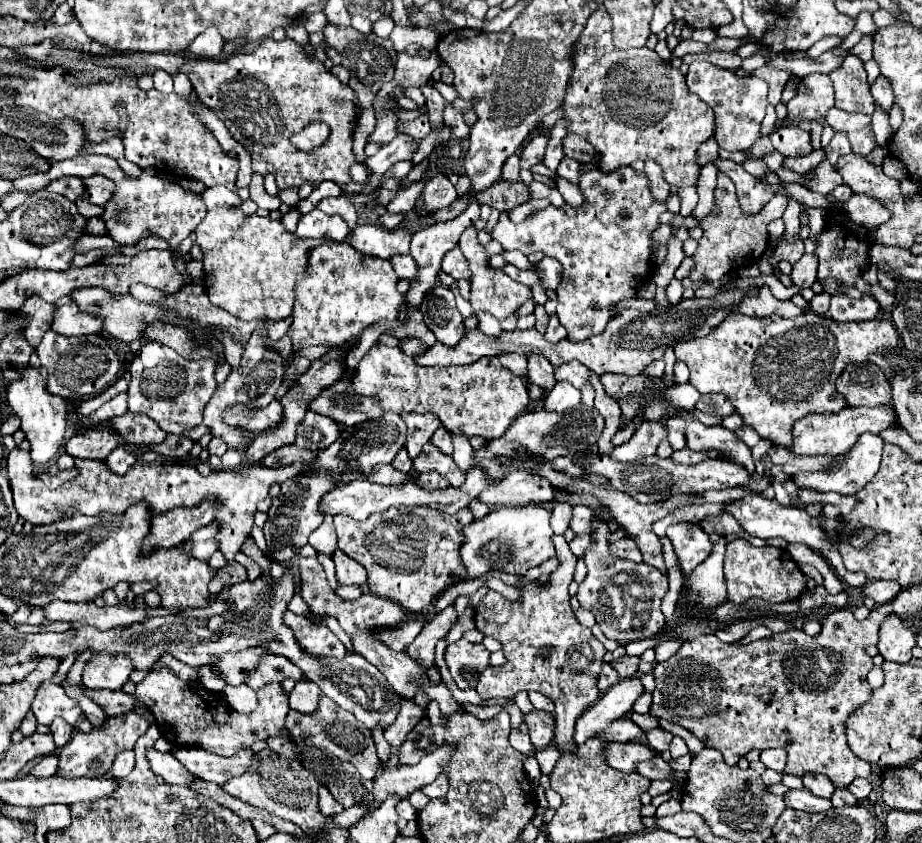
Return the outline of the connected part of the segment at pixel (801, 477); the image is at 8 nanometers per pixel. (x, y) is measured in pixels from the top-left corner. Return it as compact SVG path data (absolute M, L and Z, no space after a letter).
M864 432L858 442L846 452L842 454L842 462L830 462L820 470L812 470L812 472L796 472L796 476L792 476L792 480L800 486L800 488L814 488L818 492L840 492L840 494L854 494L860 488L864 488L868 484L868 480L874 476L874 472L878 472L878 464L882 458L882 448L884 448L884 440L878 434L870 434Z

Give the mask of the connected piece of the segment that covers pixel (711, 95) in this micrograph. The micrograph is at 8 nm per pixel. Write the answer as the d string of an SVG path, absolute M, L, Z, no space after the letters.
M692 62L686 74L688 88L698 94L716 116L716 140L720 148L730 152L748 150L760 134L760 124L764 120L764 110L768 106L768 82L756 76L738 78L734 70L718 68L712 62Z

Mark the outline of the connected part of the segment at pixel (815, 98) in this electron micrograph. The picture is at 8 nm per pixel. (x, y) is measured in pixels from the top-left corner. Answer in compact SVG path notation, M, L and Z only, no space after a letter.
M826 74L804 76L798 84L796 96L786 104L788 120L824 120L826 112L834 108L834 88Z

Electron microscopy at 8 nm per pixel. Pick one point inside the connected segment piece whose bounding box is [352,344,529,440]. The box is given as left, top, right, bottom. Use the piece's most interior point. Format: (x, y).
(480, 399)

